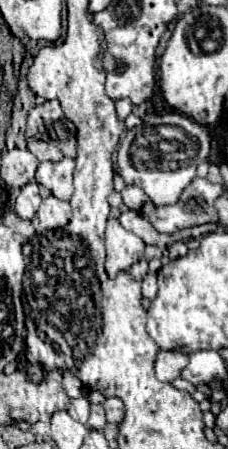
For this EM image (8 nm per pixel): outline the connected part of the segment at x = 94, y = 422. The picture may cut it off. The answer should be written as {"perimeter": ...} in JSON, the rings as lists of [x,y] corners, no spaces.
{"perimeter":[[[91,404],[91,416],[89,416],[87,426],[101,430],[101,428],[105,426],[105,422],[107,422],[107,420],[105,420],[105,410],[103,410],[103,406],[101,406],[101,404]]]}

